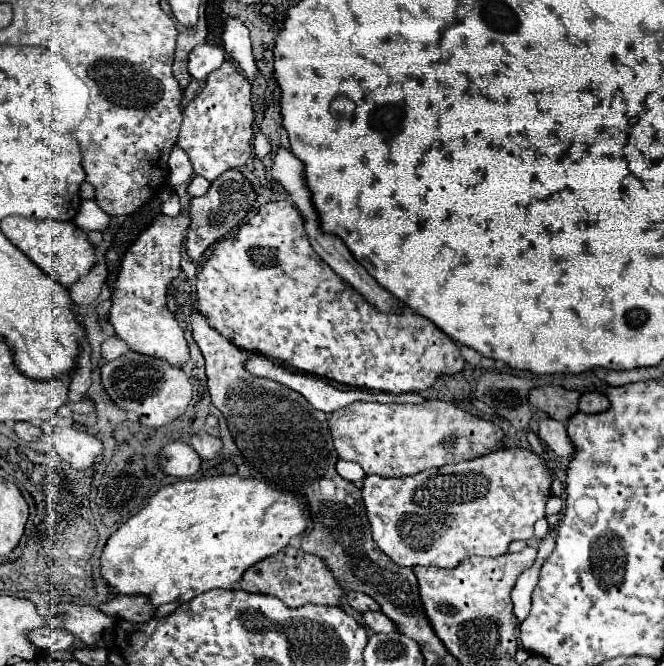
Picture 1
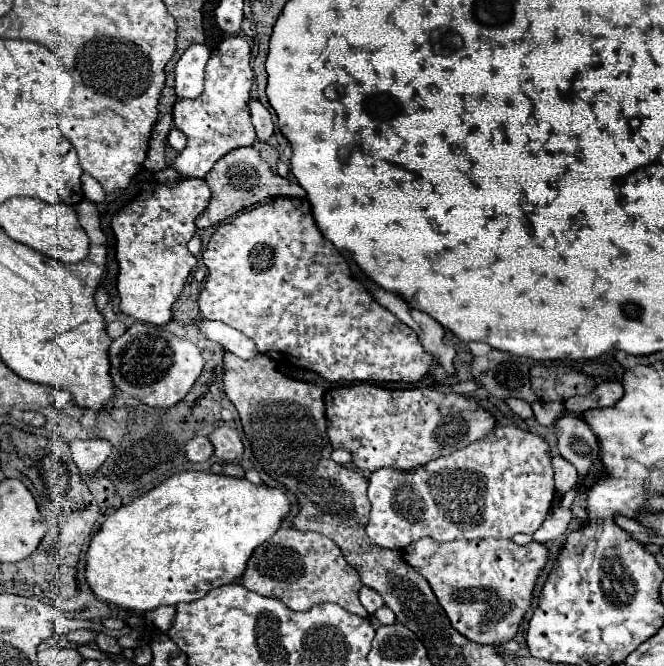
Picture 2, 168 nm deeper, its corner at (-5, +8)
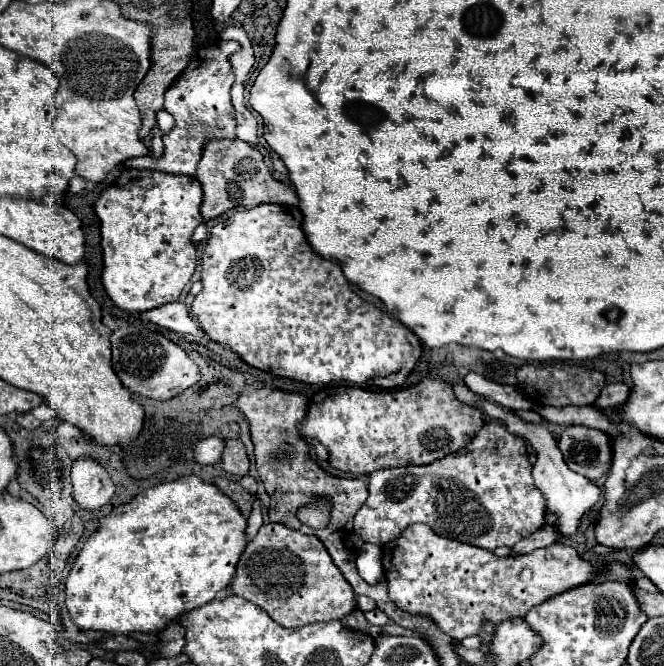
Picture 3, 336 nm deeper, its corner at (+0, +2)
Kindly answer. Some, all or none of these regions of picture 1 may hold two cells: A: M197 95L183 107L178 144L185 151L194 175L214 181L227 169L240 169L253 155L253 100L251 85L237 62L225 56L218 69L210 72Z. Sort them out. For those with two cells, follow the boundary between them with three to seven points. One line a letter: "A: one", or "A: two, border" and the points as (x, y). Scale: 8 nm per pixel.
A: one

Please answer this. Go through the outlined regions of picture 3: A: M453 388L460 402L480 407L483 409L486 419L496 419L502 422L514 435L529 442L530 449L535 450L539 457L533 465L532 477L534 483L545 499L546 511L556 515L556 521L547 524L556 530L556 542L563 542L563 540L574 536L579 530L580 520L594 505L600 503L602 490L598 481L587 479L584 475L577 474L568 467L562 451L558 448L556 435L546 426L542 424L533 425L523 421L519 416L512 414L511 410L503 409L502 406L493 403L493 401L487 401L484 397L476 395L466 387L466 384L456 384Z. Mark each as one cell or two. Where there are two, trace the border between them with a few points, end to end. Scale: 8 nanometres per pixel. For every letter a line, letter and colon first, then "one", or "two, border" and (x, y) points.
A: one

